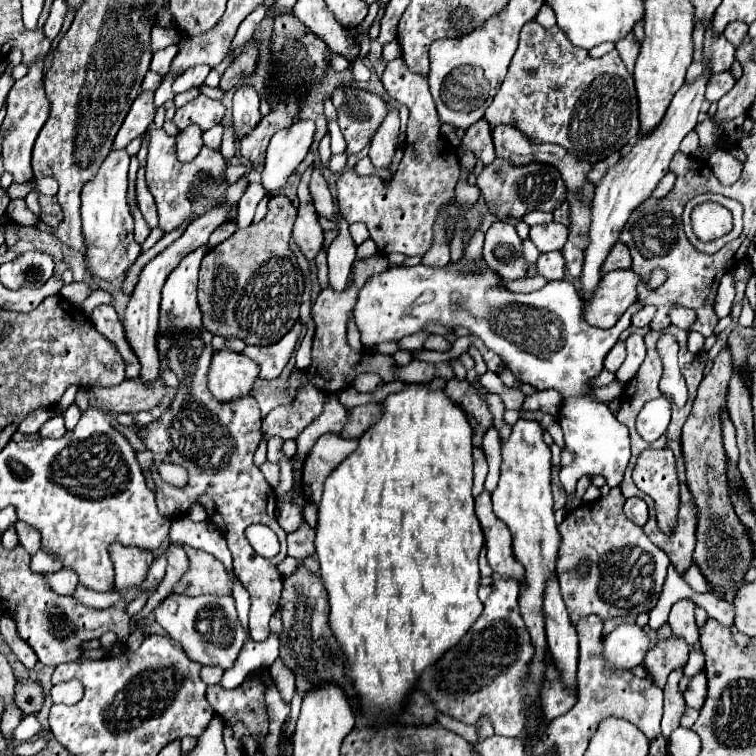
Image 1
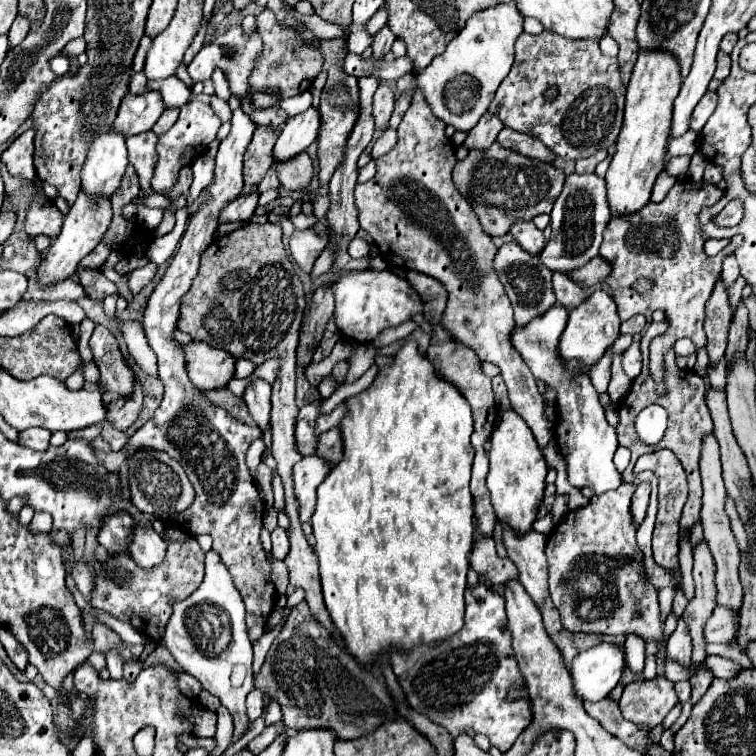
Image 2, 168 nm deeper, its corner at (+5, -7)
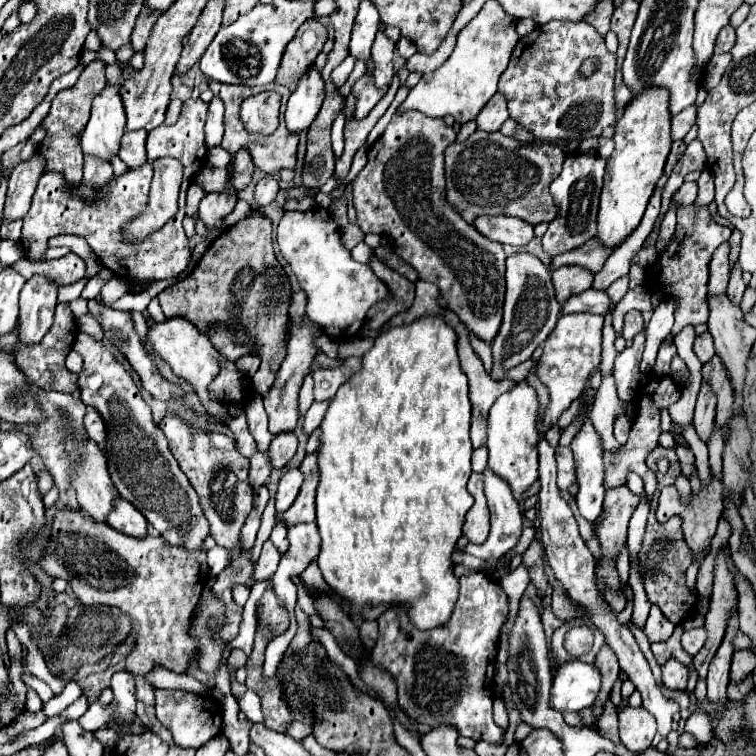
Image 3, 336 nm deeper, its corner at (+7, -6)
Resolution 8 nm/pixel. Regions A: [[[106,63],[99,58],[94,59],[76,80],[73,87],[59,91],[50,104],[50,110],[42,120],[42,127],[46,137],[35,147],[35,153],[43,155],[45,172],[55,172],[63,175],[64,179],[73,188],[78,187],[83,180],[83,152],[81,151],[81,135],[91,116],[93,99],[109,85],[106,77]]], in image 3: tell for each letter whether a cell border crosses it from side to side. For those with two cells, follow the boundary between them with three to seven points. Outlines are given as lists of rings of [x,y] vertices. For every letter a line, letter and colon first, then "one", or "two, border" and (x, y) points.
A: one

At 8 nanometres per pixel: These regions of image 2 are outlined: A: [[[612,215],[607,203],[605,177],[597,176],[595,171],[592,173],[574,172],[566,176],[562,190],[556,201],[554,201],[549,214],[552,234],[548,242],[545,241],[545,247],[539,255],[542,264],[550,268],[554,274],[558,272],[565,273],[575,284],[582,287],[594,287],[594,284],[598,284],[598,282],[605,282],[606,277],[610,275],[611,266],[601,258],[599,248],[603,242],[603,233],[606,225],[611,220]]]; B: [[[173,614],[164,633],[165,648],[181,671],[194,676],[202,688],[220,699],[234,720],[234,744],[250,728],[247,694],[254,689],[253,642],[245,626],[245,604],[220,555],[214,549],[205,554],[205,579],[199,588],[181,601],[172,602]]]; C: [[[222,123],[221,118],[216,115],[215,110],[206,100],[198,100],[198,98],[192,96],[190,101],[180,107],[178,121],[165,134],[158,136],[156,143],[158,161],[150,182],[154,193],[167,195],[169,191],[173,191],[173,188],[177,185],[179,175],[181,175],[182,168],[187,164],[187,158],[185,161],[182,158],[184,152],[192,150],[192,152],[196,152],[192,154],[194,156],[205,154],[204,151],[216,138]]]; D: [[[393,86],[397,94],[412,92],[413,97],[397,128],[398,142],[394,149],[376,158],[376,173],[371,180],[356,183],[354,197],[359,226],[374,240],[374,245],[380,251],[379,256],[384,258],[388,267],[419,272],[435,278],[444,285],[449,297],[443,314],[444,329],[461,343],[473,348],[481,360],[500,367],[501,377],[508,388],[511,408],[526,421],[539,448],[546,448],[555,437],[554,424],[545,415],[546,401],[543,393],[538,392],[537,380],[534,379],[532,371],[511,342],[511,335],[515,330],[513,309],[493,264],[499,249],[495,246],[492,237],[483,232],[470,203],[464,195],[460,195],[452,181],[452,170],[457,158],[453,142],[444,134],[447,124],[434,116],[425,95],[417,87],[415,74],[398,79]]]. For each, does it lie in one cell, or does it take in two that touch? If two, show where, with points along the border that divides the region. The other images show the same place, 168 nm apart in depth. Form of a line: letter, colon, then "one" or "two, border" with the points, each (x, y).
A: two, border (599, 255), (589, 259), (580, 267), (576, 267), (567, 274)
B: one
C: one
D: one

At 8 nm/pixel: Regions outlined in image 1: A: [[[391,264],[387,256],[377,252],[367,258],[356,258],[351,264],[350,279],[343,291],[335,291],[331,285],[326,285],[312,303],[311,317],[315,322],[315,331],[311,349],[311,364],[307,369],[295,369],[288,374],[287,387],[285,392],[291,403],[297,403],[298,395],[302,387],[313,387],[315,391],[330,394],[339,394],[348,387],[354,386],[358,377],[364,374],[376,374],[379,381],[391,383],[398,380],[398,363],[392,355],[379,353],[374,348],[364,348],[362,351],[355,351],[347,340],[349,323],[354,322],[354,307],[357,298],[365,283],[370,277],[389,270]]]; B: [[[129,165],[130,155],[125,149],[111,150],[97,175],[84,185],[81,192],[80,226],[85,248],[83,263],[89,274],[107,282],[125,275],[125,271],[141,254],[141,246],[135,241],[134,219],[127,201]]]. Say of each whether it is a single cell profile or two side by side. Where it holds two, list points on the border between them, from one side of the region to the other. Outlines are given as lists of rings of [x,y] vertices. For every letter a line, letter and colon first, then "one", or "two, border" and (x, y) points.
A: one
B: one

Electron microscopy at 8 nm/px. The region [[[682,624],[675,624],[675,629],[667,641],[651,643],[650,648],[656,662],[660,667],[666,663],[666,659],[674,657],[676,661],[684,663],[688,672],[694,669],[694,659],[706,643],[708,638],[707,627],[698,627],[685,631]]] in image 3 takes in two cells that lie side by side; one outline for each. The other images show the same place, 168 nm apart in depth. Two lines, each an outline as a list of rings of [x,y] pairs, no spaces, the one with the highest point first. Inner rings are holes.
[[[675,624],[675,629],[672,632],[673,635],[670,635],[670,638],[668,638],[667,641],[651,643],[651,651],[660,667],[666,663],[666,659],[674,657],[676,661],[680,661],[688,667],[688,672],[691,672],[691,669],[695,668],[693,657],[688,655],[681,646],[681,636],[684,633],[683,628],[682,624]]]
[[[698,627],[695,629],[688,629],[688,631],[683,631],[681,636],[681,646],[688,655],[695,657],[706,643],[706,638],[708,638],[707,627]]]

